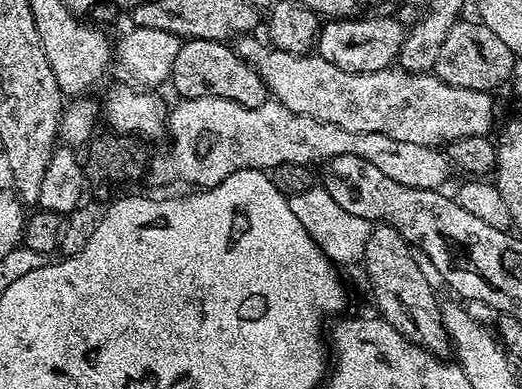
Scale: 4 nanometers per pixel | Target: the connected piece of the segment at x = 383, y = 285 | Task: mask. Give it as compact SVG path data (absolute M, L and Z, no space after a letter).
M380 222L372 226L371 236L365 245L365 257L362 266L367 267L367 279L371 282L371 295L379 306L378 314L397 333L401 333L421 349L431 355L446 356L452 350L451 338L443 324L443 308L440 300L435 300L435 291L427 280L425 272L419 268L414 259L413 248L410 243L397 233L388 223Z

